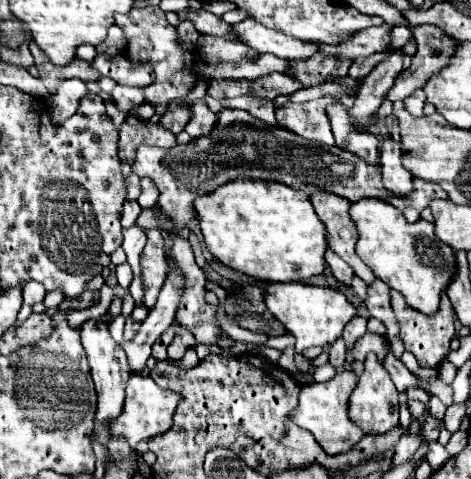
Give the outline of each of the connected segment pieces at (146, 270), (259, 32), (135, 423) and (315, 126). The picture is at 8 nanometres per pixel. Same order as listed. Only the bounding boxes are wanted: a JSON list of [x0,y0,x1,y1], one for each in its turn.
[[140,230,168,308],[234,18,316,60],[110,374,180,450],[276,96,334,146]]

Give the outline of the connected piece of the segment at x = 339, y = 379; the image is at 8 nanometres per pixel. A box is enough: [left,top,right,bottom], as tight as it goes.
[292,372,364,456]

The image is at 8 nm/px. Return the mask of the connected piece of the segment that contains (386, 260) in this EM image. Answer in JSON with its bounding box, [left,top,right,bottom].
[350,198,454,314]

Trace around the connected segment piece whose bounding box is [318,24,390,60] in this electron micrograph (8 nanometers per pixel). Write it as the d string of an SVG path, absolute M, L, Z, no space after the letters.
M388 24L366 28L366 30L360 30L358 34L352 34L350 38L346 38L346 42L342 42L342 46L326 46L326 42L318 42L318 52L326 54L326 56L342 56L342 58L350 58L350 60L364 58L364 56L382 52L388 48L388 32L390 32Z

